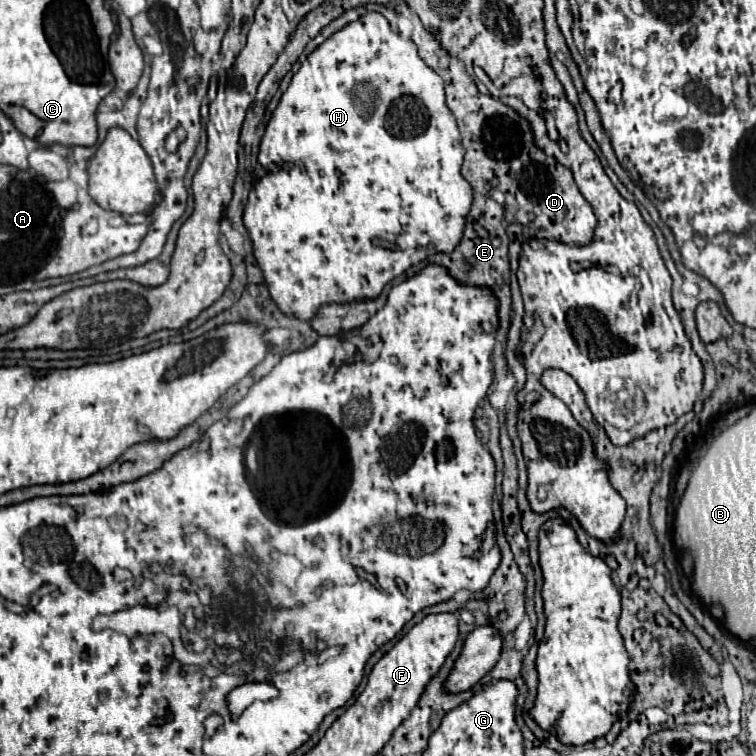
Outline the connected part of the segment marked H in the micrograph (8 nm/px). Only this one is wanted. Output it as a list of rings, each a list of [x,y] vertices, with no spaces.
[[[367,12],[359,20],[347,24],[343,30],[327,38],[299,68],[293,76],[289,88],[283,92],[279,106],[271,114],[267,130],[261,140],[259,150],[259,166],[255,170],[257,180],[253,190],[249,192],[249,200],[245,206],[243,222],[253,242],[255,260],[263,272],[265,284],[269,288],[271,298],[279,306],[279,310],[287,316],[297,316],[299,320],[313,320],[325,304],[347,304],[355,300],[373,300],[381,294],[383,286],[391,282],[395,276],[403,274],[409,266],[419,264],[421,260],[439,254],[451,252],[455,244],[459,244],[465,216],[471,208],[473,190],[469,182],[461,176],[463,164],[463,144],[457,128],[457,120],[445,104],[443,80],[437,76],[417,54],[417,48],[411,40],[401,38],[389,28],[385,16],[377,12]]]

